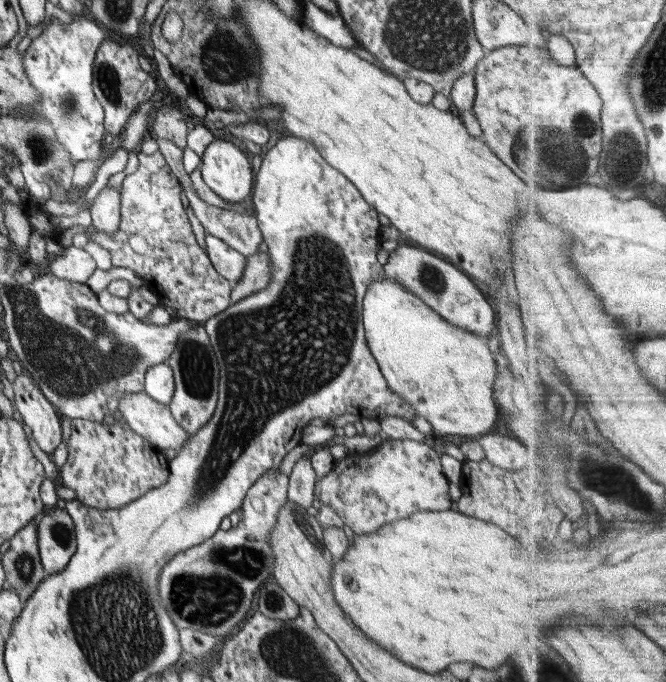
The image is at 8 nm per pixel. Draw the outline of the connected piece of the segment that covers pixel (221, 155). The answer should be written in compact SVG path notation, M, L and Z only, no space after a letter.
M212 141L198 168L203 182L226 202L241 203L252 192L253 168L246 154L231 141Z

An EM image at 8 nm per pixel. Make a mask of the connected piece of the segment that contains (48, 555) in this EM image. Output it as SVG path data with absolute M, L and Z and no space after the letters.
M60 508L43 513L37 523L37 535L41 563L47 576L64 570L77 551L72 517Z

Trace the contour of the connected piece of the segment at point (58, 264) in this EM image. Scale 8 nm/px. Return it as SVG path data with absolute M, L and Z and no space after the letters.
M74 245L64 248L62 255L50 255L49 261L53 276L79 284L88 284L97 269L90 253Z

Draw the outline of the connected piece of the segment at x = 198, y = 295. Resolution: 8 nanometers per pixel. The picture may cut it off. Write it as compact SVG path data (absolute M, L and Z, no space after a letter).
M159 151L151 156L141 152L137 155L140 164L134 174L124 178L120 191L119 230L107 234L90 228L87 235L110 252L114 267L131 268L137 272L160 296L162 307L172 308L180 319L203 324L233 304L232 287L216 272L210 257L198 245L182 204L181 185L164 156Z

